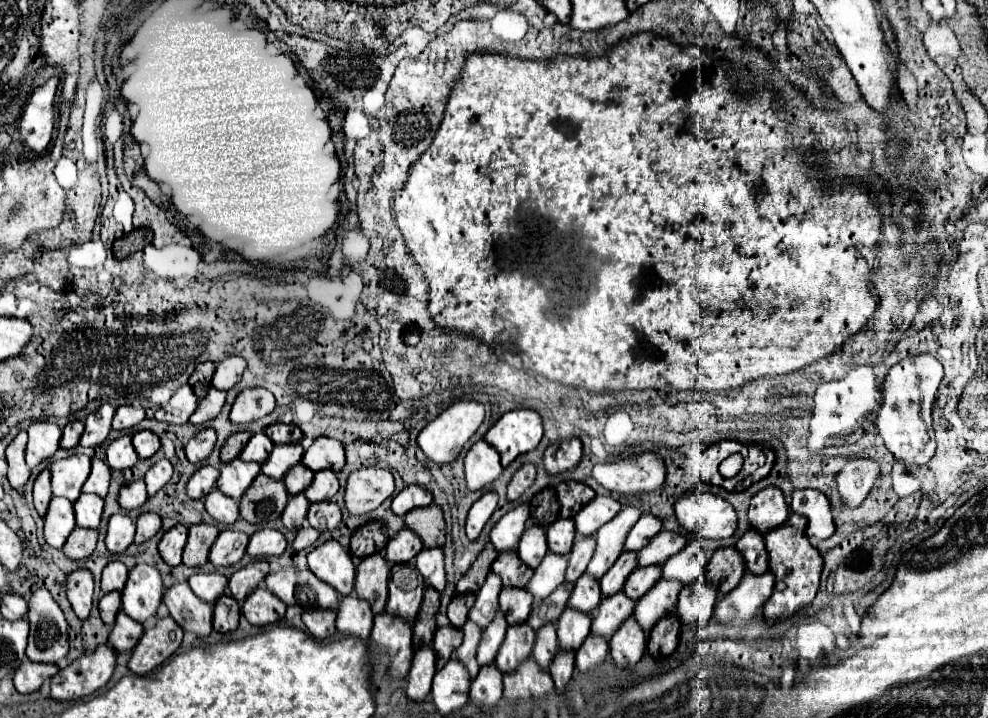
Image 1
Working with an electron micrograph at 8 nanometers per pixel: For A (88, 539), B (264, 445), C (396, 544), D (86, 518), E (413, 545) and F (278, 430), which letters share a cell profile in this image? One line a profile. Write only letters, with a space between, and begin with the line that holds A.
A
B
C E
D
F

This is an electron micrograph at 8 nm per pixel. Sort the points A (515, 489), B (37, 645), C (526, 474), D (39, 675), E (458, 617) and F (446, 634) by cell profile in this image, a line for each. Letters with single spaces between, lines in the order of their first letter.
A C
B
D
E
F

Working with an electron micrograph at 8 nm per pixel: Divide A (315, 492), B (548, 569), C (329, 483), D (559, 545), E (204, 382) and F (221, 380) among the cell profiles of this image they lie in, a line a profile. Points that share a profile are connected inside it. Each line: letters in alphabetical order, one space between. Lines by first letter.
A C
B
D
E
F

